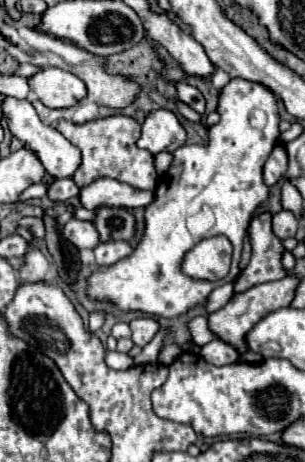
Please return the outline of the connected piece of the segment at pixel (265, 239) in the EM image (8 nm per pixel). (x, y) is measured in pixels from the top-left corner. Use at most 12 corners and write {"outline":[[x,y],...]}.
{"outline":[[262,211],[248,225],[252,255],[234,293],[284,279],[286,253]]}

